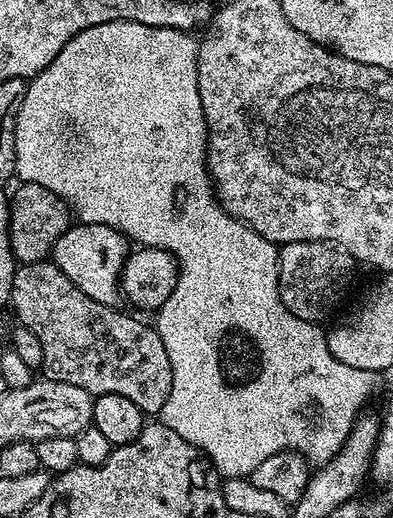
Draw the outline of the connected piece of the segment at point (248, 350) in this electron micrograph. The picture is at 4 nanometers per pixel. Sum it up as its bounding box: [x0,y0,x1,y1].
[16,21,374,477]

